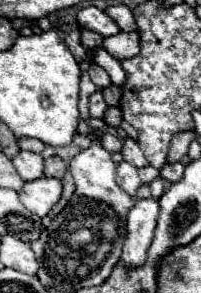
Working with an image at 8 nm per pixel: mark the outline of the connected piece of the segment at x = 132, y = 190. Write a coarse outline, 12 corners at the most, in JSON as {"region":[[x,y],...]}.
{"region":[[126,161],[118,163],[118,185],[136,195],[142,185],[138,169]]}

